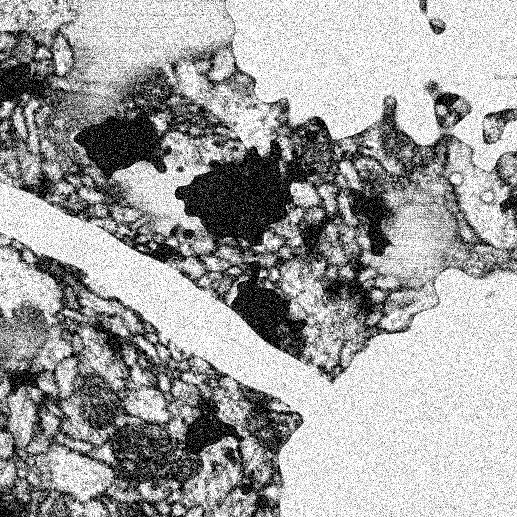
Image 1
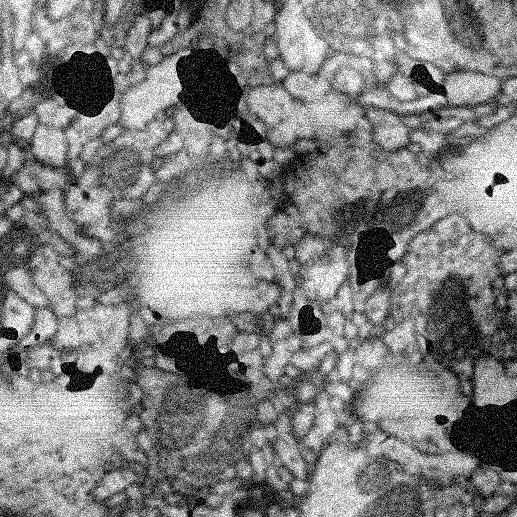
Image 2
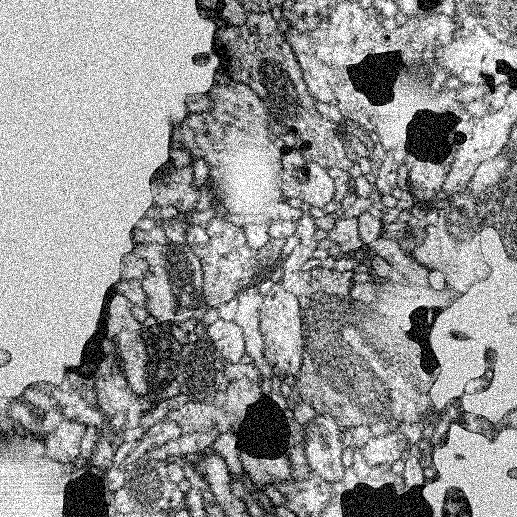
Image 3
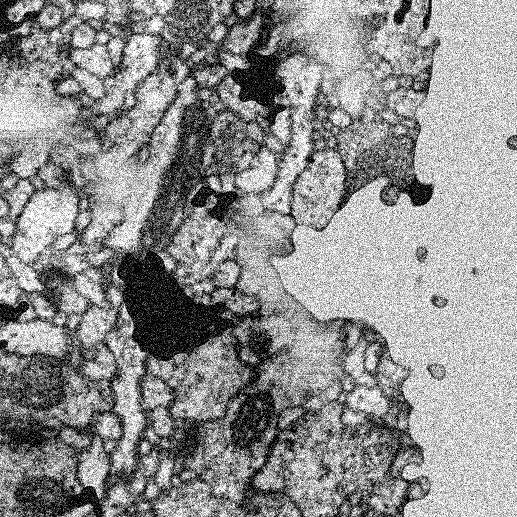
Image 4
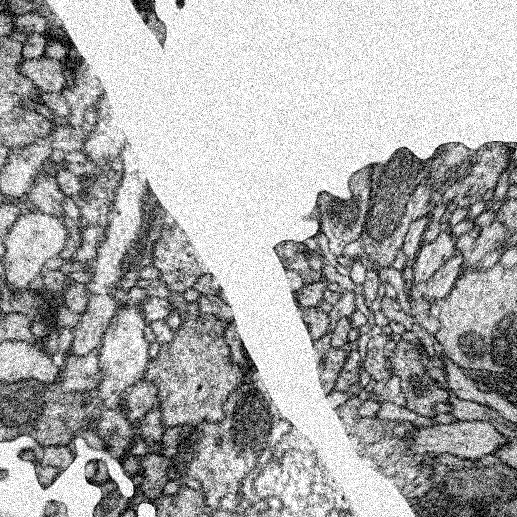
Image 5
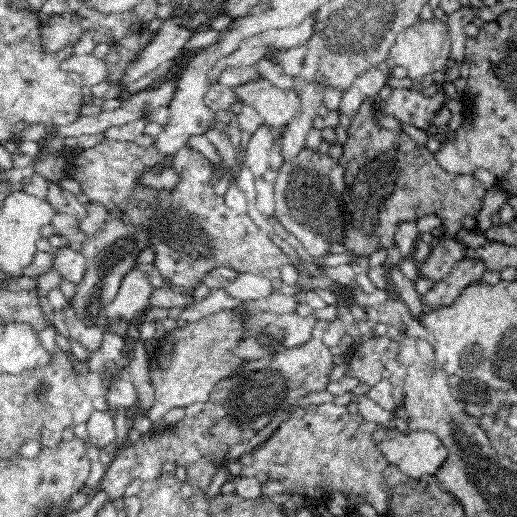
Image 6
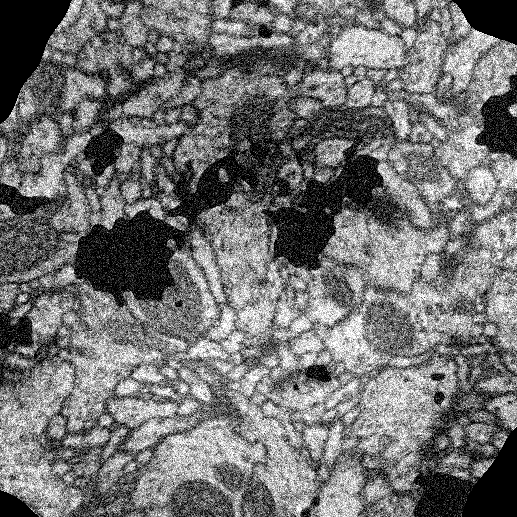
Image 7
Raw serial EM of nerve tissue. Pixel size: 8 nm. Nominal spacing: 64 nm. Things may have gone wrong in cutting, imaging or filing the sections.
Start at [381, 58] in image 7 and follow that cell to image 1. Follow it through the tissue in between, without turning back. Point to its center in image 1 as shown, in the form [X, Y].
[489, 213]

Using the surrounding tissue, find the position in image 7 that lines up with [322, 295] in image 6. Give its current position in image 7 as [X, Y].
[274, 321]

